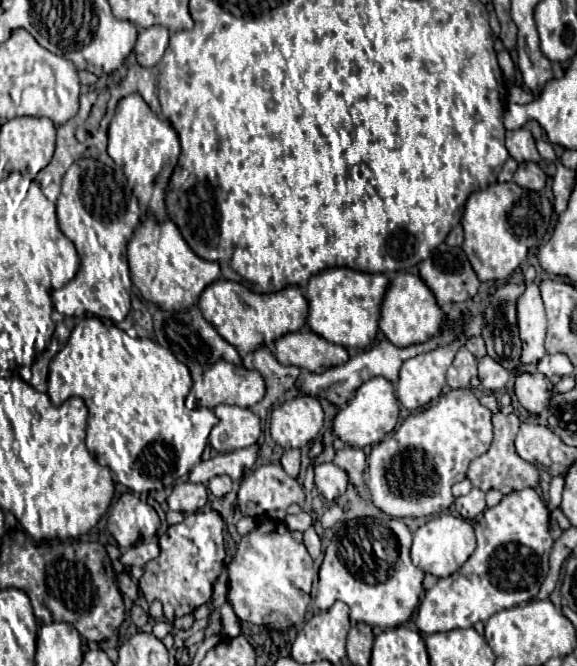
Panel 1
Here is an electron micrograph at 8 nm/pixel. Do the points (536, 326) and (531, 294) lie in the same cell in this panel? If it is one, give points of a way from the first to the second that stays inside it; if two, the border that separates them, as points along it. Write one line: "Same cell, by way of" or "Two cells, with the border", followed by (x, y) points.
Same cell, by way of (535, 310)

